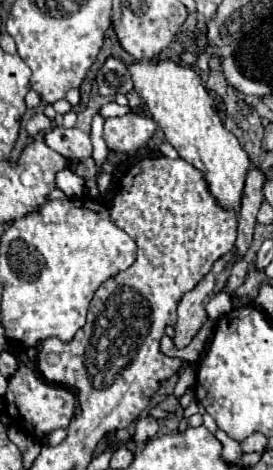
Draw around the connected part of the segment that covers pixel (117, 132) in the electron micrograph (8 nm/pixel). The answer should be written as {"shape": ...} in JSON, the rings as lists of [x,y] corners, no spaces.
{"shape":[[[134,112],[122,118],[108,118],[104,124],[104,140],[110,150],[134,154],[142,148],[156,130],[156,122],[152,118],[138,116]]]}

